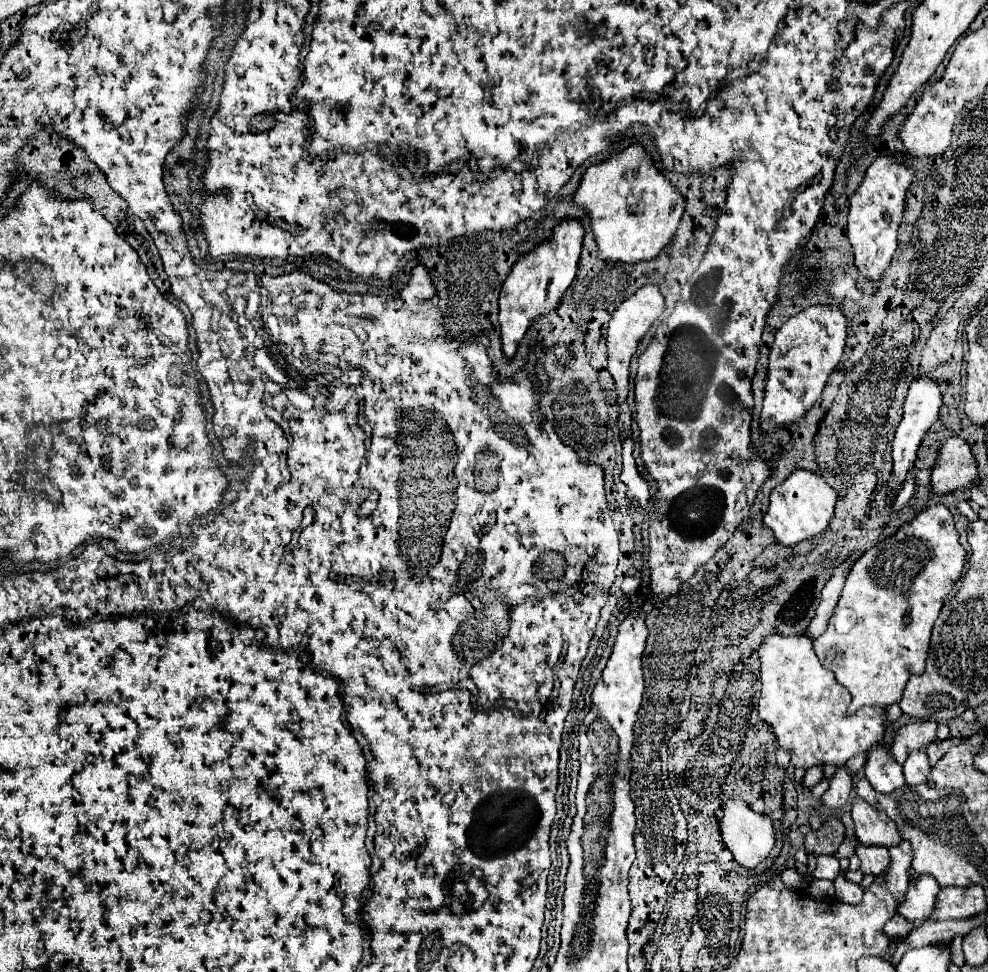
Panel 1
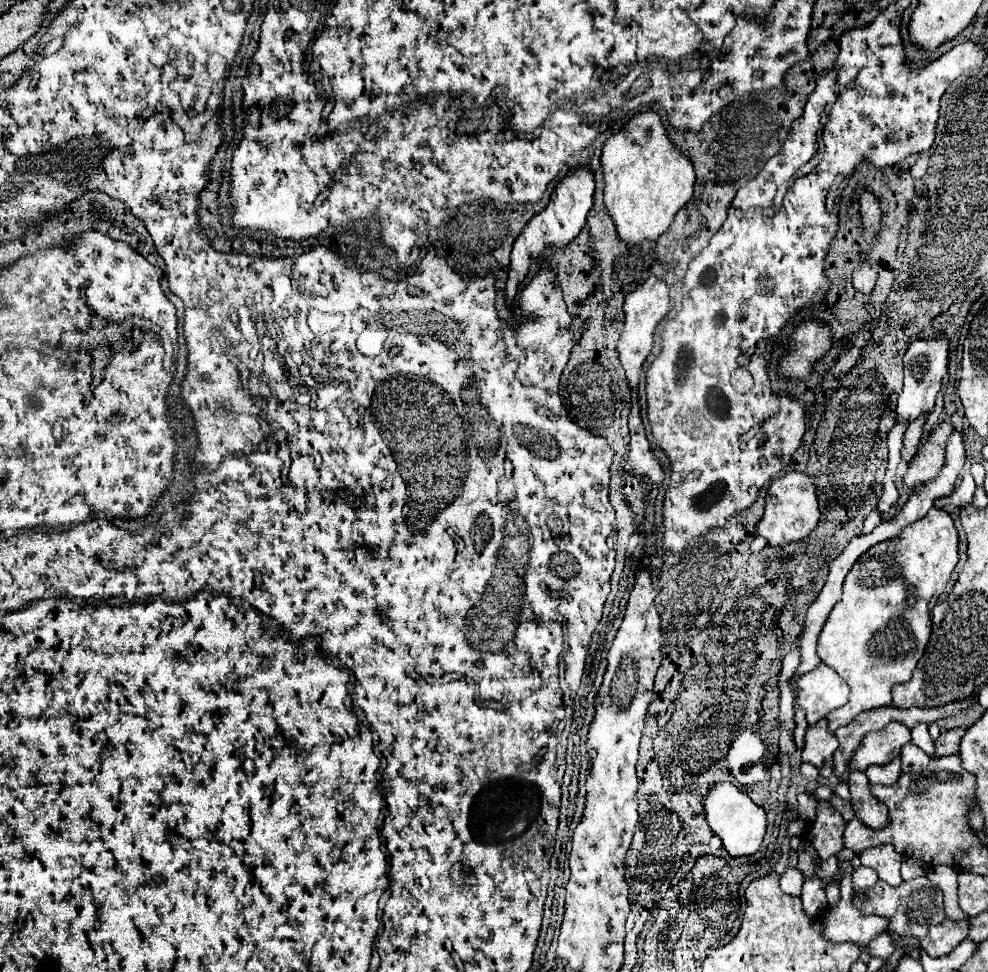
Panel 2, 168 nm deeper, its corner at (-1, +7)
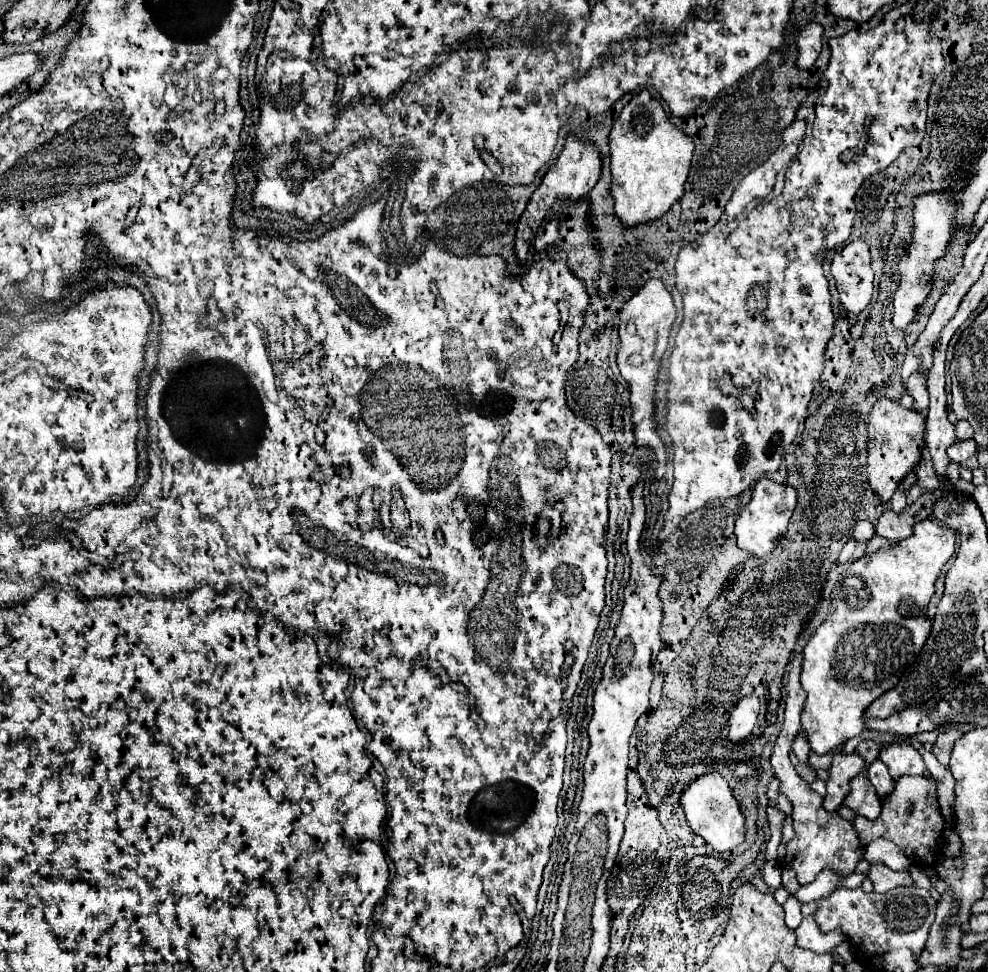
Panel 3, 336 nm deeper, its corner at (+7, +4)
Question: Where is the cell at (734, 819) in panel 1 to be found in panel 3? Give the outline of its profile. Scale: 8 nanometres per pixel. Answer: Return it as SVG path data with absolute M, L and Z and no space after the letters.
M708 772L704 776L698 776L692 780L686 790L680 794L680 806L686 814L686 820L694 834L702 836L706 844L710 844L716 852L726 852L736 848L744 840L744 814L740 812L740 806L736 798L732 796L732 790L728 782L718 772Z

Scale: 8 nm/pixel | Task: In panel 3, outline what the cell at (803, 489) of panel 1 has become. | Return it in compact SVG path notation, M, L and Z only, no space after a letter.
M768 478L758 480L750 502L742 508L740 516L736 518L736 528L734 528L736 546L740 550L750 552L752 556L758 556L758 558L770 554L776 548L778 540L786 534L788 522L794 514L794 508L796 508L796 490L792 486L778 484Z

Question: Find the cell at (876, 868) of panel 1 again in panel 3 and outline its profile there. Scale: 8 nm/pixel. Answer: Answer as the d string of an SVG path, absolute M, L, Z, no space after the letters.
M872 864L868 878L872 880L876 892L886 892L896 886L912 886L914 884L908 872L894 872L884 864Z

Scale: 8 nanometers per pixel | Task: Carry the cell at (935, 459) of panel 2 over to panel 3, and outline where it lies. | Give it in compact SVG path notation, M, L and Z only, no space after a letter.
M886 400L886 402L876 402L870 422L868 422L868 484L872 486L874 494L880 500L890 500L902 478L918 464L924 448L924 432L926 432L926 420L920 412L904 408L898 400Z

